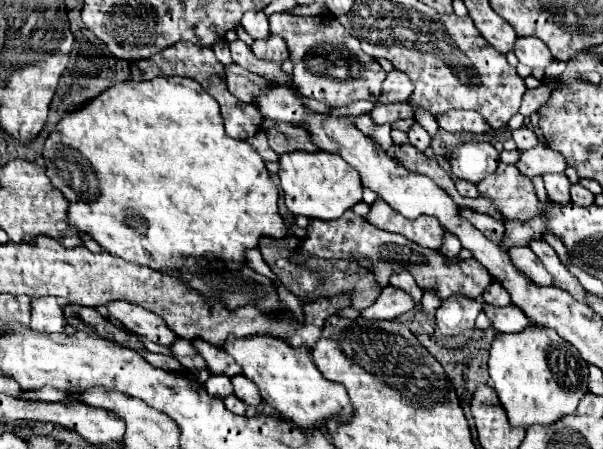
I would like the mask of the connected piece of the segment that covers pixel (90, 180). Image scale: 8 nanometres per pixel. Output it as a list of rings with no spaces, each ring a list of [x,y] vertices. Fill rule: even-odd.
[[[172,76],[172,77],[155,77],[149,81],[134,82],[134,80],[124,80],[124,82],[114,82],[110,88],[106,88],[102,94],[94,96],[88,100],[82,108],[64,112],[60,122],[54,126],[54,130],[48,134],[44,142],[44,166],[46,174],[52,180],[52,186],[58,188],[66,200],[70,200],[68,206],[68,224],[74,226],[76,230],[86,232],[90,238],[94,238],[106,252],[116,254],[128,262],[144,264],[156,270],[174,270],[182,266],[182,262],[188,256],[216,256],[222,260],[232,260],[234,264],[244,262],[244,250],[256,248],[260,236],[272,236],[272,238],[282,238],[288,234],[288,228],[278,214],[278,188],[274,186],[268,170],[264,168],[264,160],[260,154],[246,142],[246,140],[234,140],[226,136],[224,124],[220,118],[218,104],[204,88],[192,80],[192,78]]]

